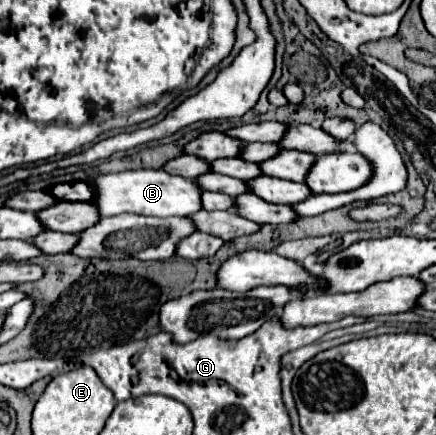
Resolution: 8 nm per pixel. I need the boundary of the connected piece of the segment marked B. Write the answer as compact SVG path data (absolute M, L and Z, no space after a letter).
M134 169L120 173L104 173L96 175L90 181L94 189L94 199L90 203L96 205L98 213L104 215L120 215L120 213L136 213L146 217L186 217L202 209L200 205L200 189L192 179L184 179L178 175L170 175L162 169Z

